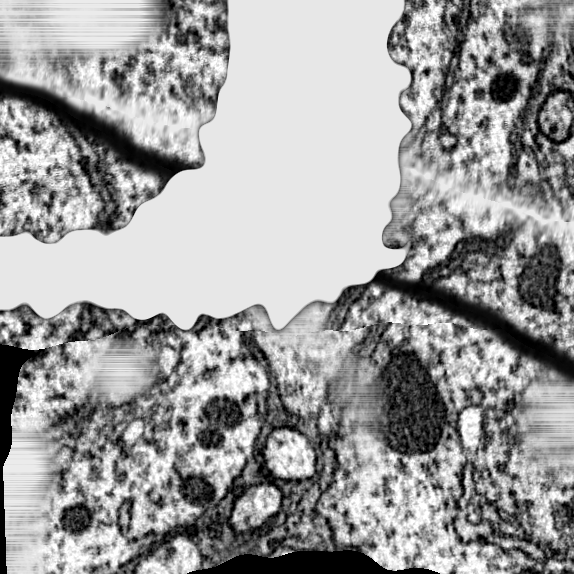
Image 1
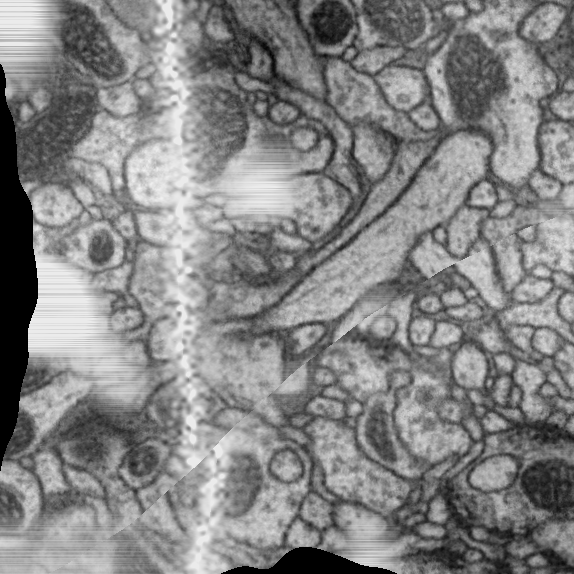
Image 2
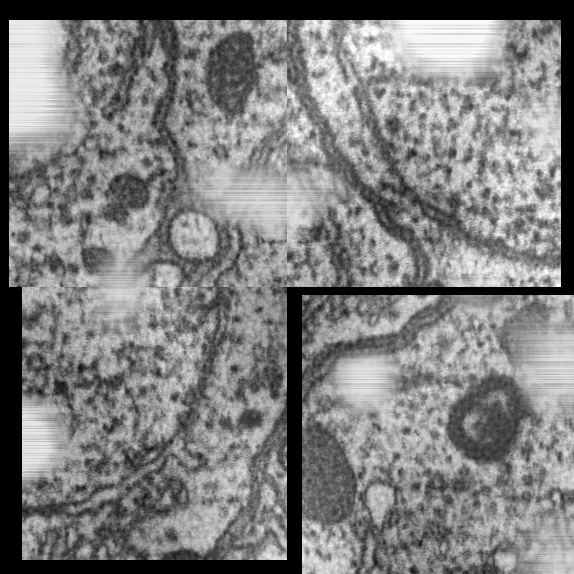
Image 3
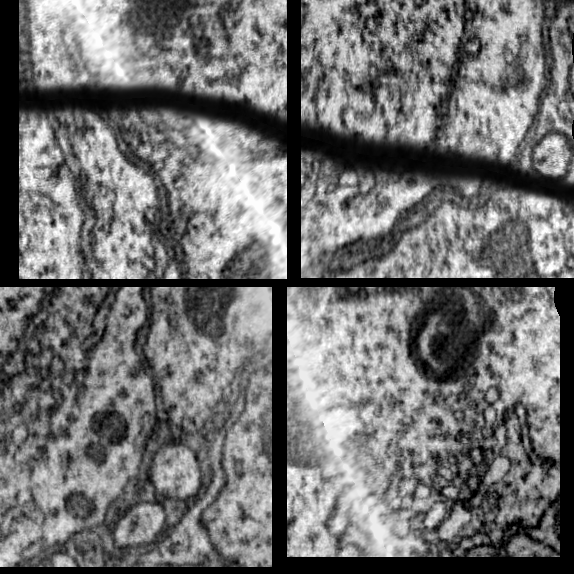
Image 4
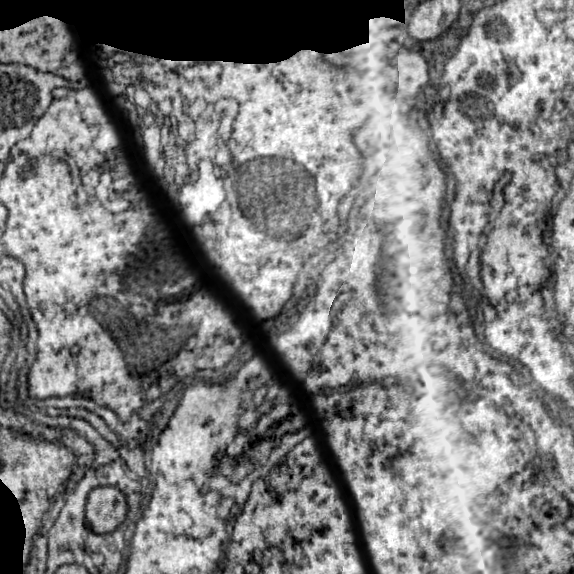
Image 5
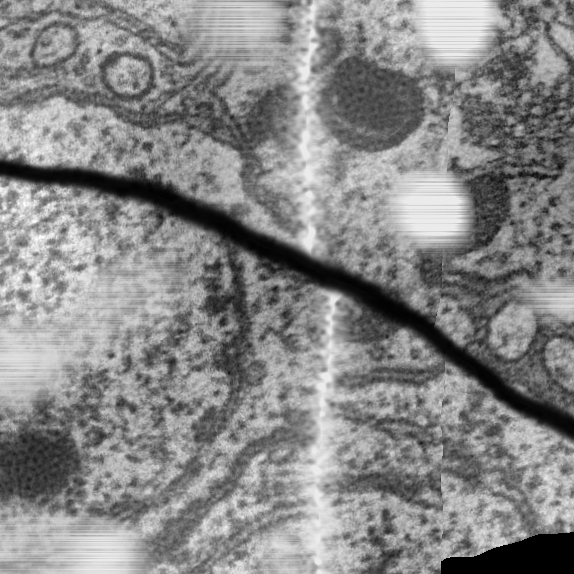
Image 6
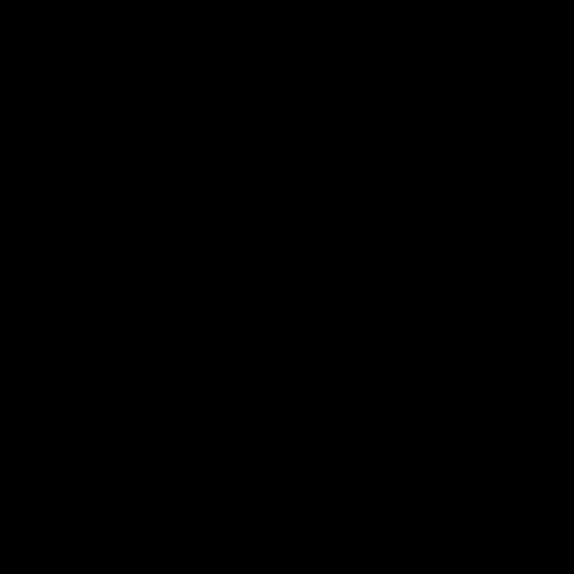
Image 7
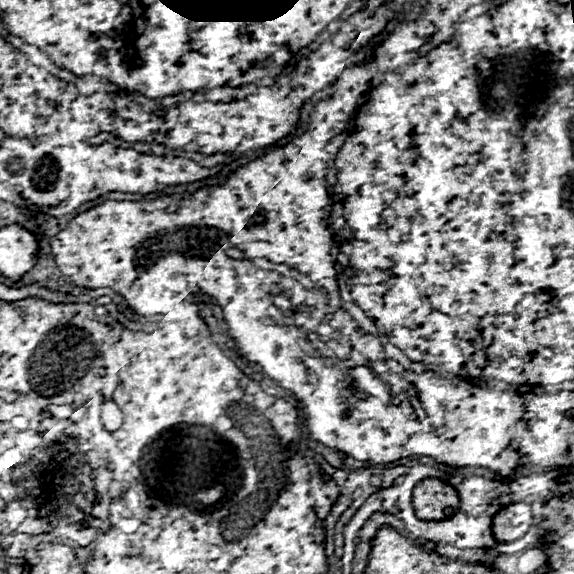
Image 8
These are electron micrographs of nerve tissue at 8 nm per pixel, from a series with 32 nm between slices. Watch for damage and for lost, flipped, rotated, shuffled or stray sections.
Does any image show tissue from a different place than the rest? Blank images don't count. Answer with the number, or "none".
2

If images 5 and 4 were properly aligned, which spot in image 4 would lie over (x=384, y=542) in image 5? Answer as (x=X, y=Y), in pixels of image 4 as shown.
(x=264, y=54)

